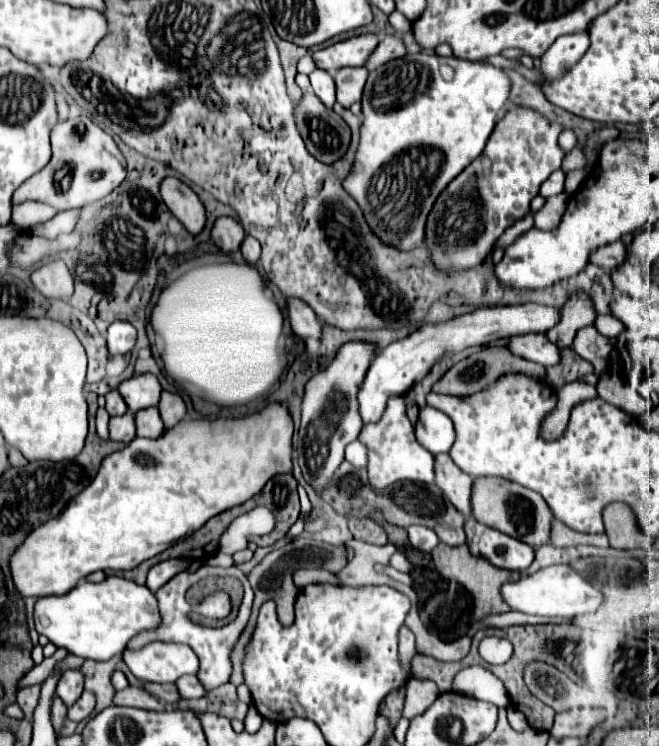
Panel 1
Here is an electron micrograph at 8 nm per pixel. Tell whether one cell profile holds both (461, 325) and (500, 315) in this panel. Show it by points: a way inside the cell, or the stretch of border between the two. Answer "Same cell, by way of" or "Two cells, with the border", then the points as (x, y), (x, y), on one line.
Same cell, by way of (480, 321)

